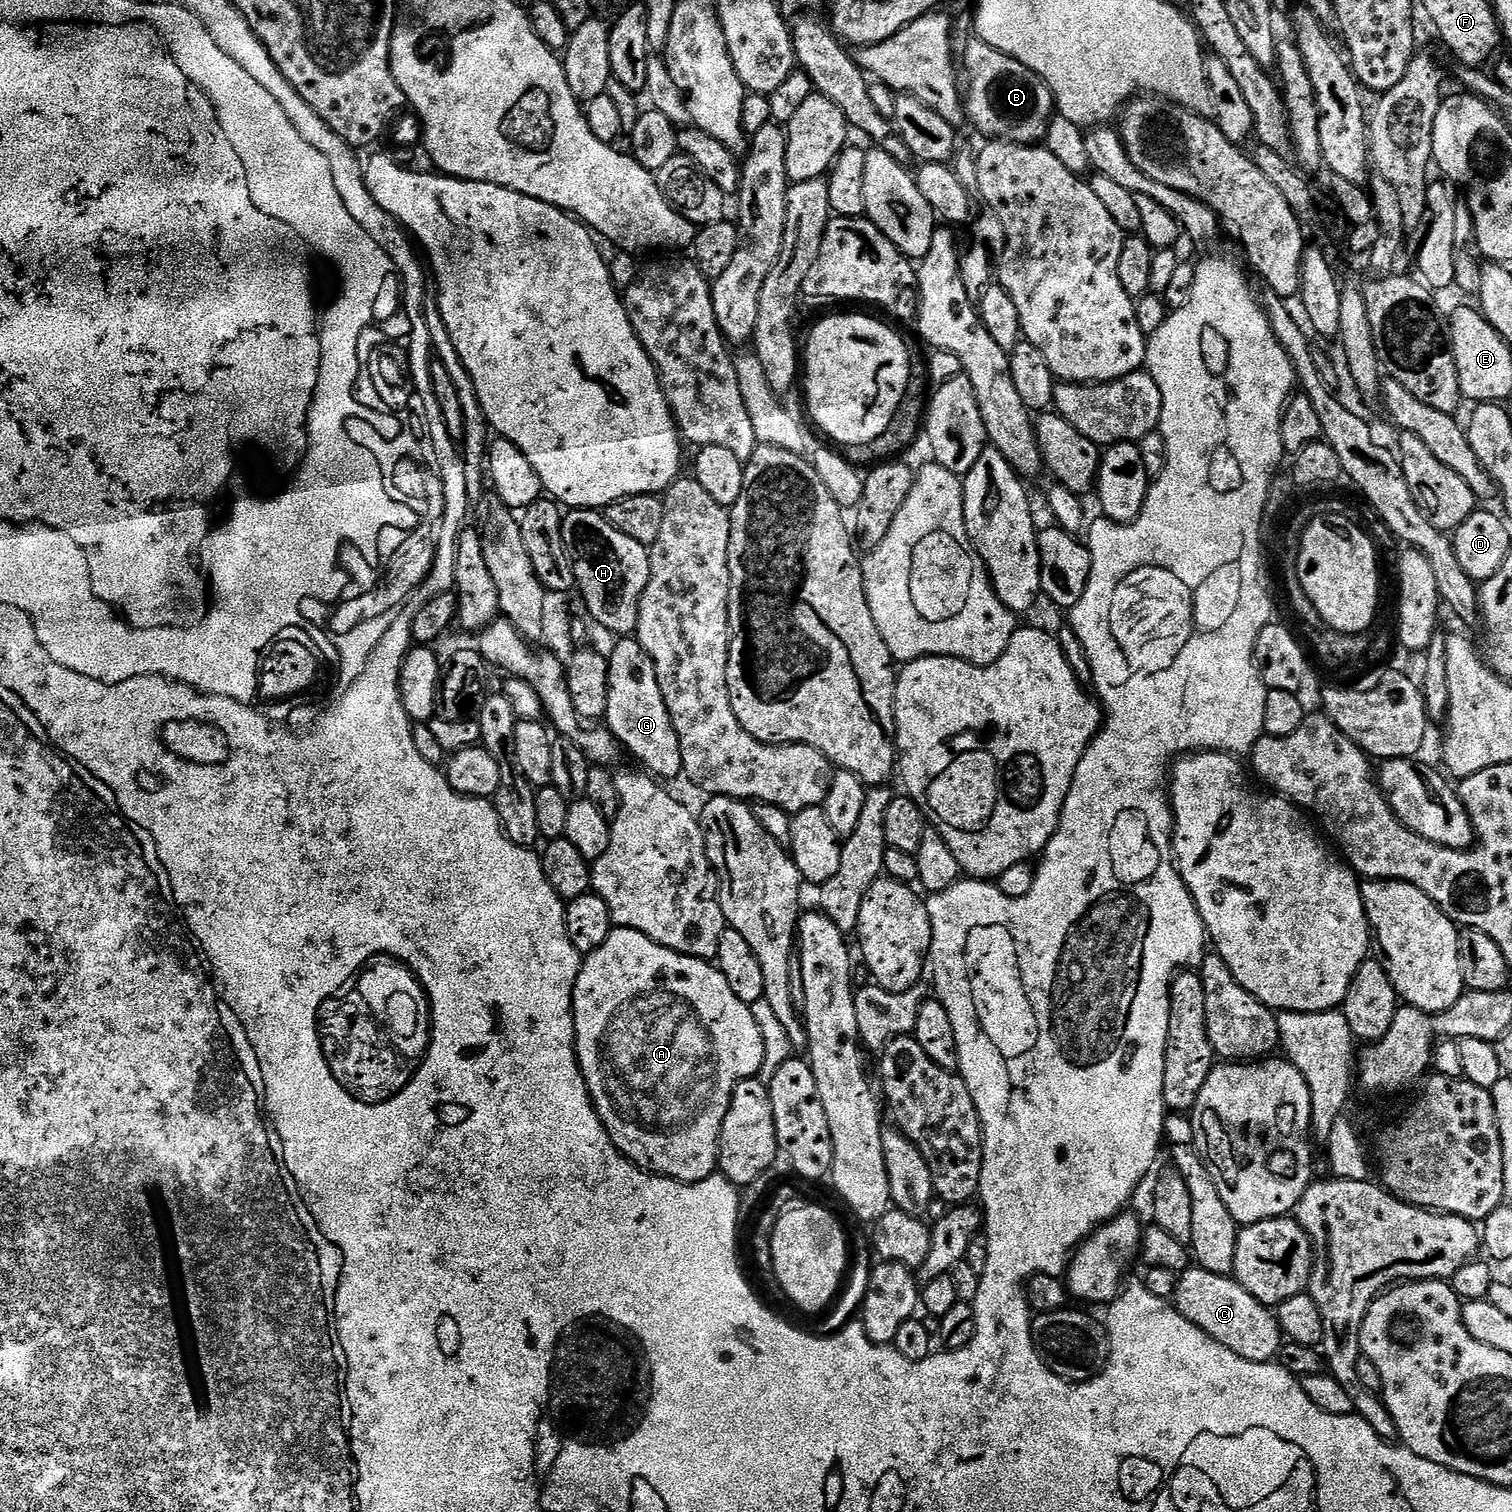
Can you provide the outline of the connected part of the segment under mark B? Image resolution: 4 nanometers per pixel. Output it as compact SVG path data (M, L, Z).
M973 39L973 44L964 52L964 64L968 67L968 116L984 138L1006 140L1010 144L1039 145L1048 139L1048 125L1054 119L1054 101L1048 83L1034 70L1022 66L1012 56L1002 54L997 48Z

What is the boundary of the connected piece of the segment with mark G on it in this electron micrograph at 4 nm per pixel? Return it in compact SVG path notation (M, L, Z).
M620 638L615 643L608 656L606 727L627 751L629 748L636 755L641 769L661 781L672 780L676 775L679 777L684 770L682 746L678 742L678 730L674 730L670 710L666 710L666 698L662 698L662 686L658 686L654 662L635 638Z

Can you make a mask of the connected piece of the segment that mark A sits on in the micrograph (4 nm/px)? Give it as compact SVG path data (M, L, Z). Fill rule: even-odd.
M613 927L612 933L595 950L583 957L580 973L574 986L572 999L574 1030L576 1031L576 1057L592 1095L592 1105L596 1107L602 1126L608 1131L612 1144L628 1160L633 1160L639 1168L652 1172L656 1176L665 1176L671 1180L681 1180L683 1184L702 1182L717 1171L720 1163L720 1135L726 1110L730 1110L730 1098L740 1080L759 1077L764 1057L764 1039L760 1023L754 1018L751 1007L742 998L737 998L726 978L715 963L699 960L696 956L678 954L642 934L638 930Z

